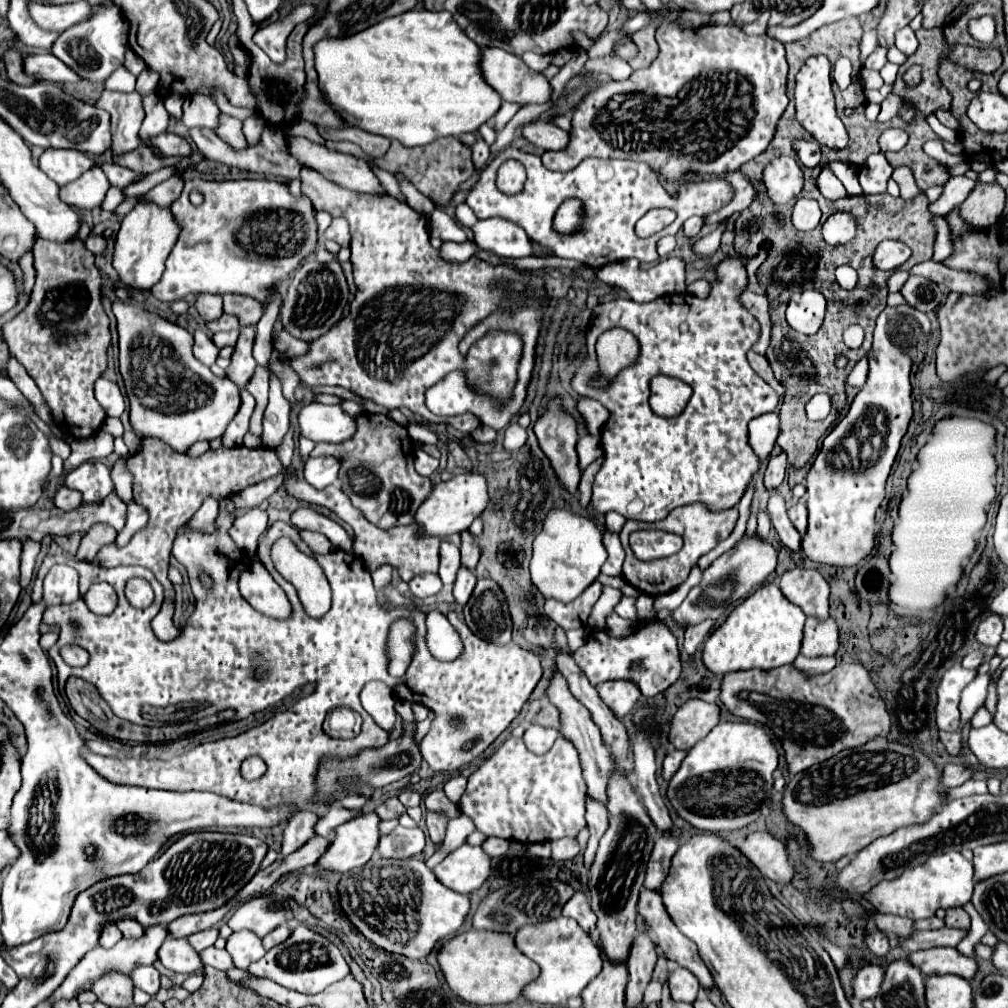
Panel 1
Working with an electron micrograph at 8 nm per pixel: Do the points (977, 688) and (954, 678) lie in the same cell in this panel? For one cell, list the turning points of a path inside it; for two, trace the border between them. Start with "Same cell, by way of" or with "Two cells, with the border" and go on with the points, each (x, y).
Two cells, with the border (959, 731), (960, 711), (958, 706), (960, 696), (963, 689), (978, 674)

